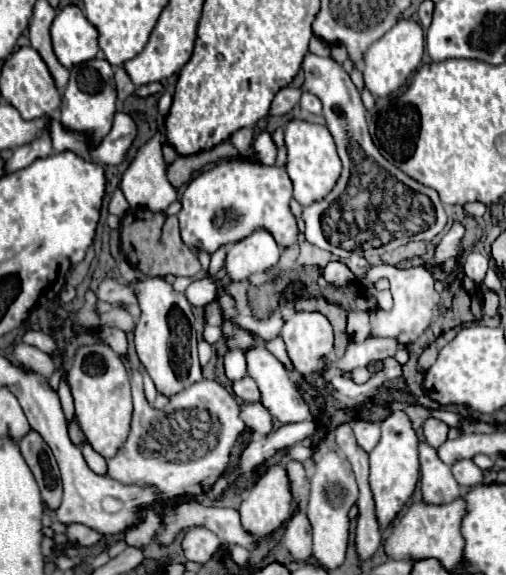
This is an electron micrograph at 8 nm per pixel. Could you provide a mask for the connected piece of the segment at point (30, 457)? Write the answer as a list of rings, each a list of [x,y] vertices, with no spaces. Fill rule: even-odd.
[[[30,430],[30,434],[24,436],[20,442],[20,454],[24,456],[26,464],[34,474],[34,480],[42,494],[42,502],[52,512],[56,512],[62,500],[62,482],[60,482],[58,464],[50,448],[34,430]]]

